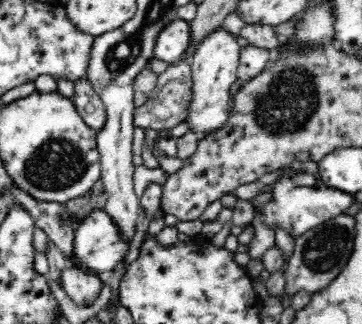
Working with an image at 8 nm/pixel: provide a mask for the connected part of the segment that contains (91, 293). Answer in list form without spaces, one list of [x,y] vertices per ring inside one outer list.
[[[65,267],[57,279],[75,304],[91,306],[101,291],[101,279],[77,267]]]

